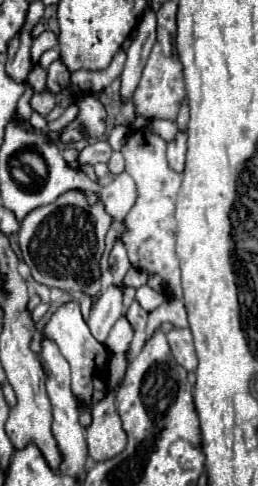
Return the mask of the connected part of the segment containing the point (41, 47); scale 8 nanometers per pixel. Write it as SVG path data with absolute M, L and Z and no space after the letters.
M45 31L45 33L41 33L35 41L33 41L33 47L31 47L31 59L33 59L33 63L37 63L39 61L39 57L47 51L47 49L53 49L53 47L57 47L57 35L53 33L53 31Z

